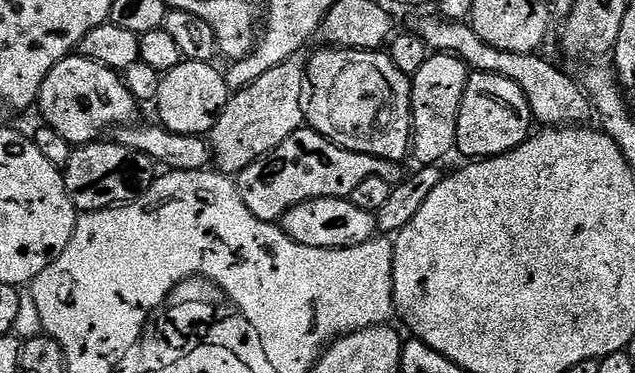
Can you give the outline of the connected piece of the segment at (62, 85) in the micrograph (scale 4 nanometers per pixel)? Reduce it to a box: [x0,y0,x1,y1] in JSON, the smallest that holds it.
[37,53,140,145]

